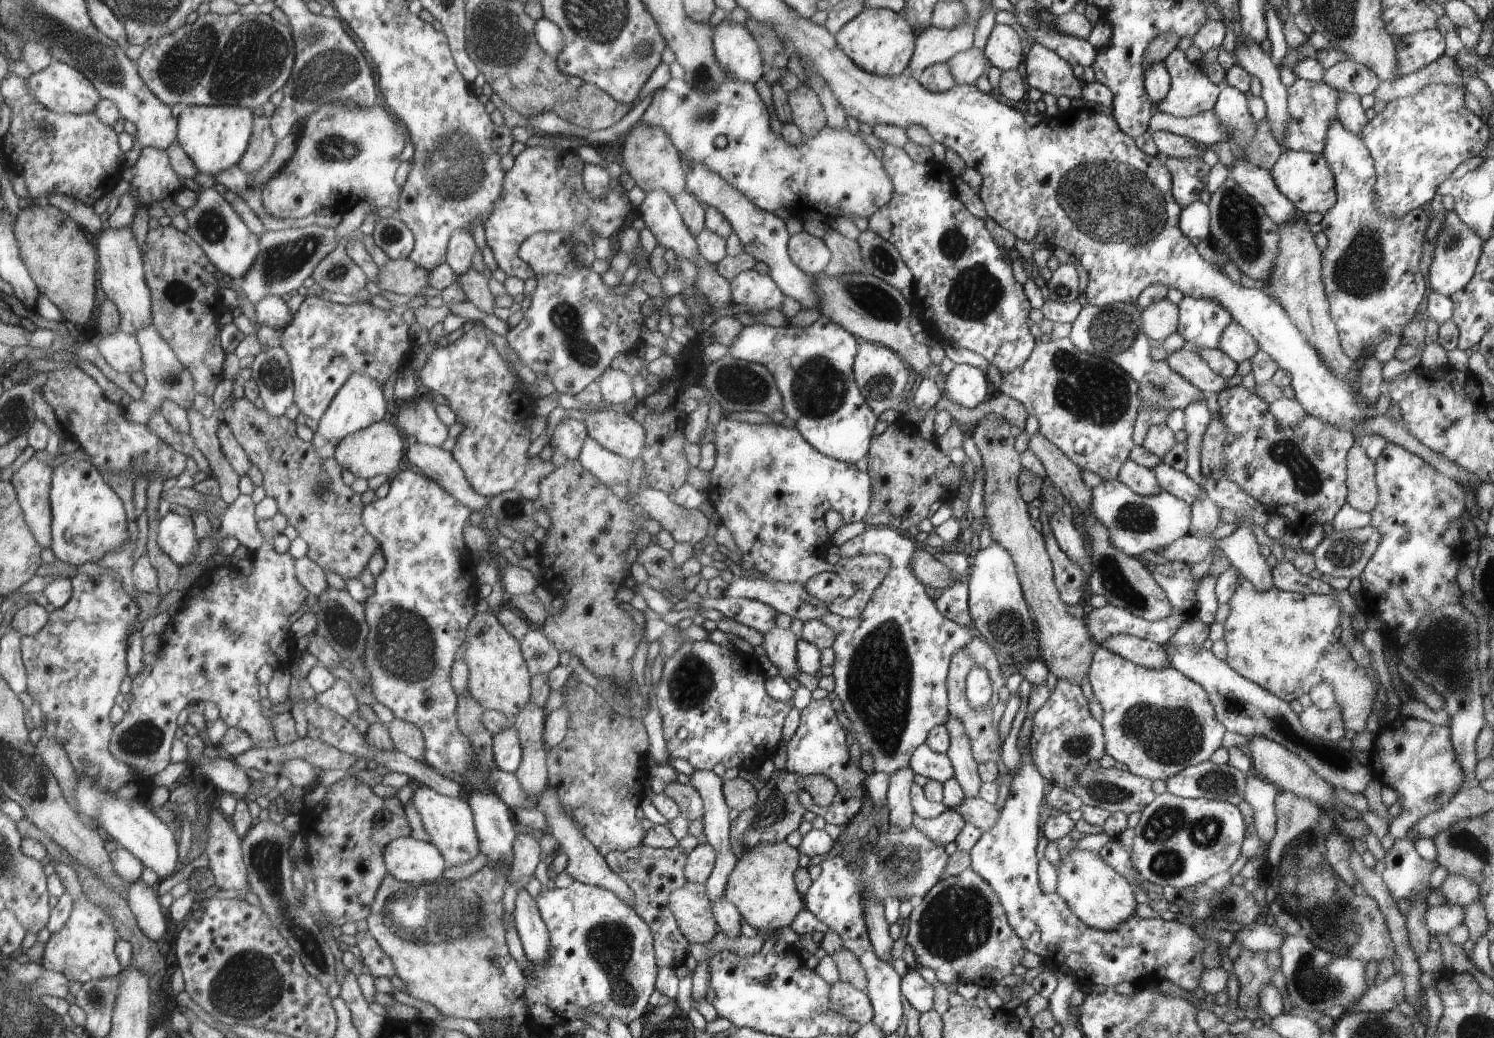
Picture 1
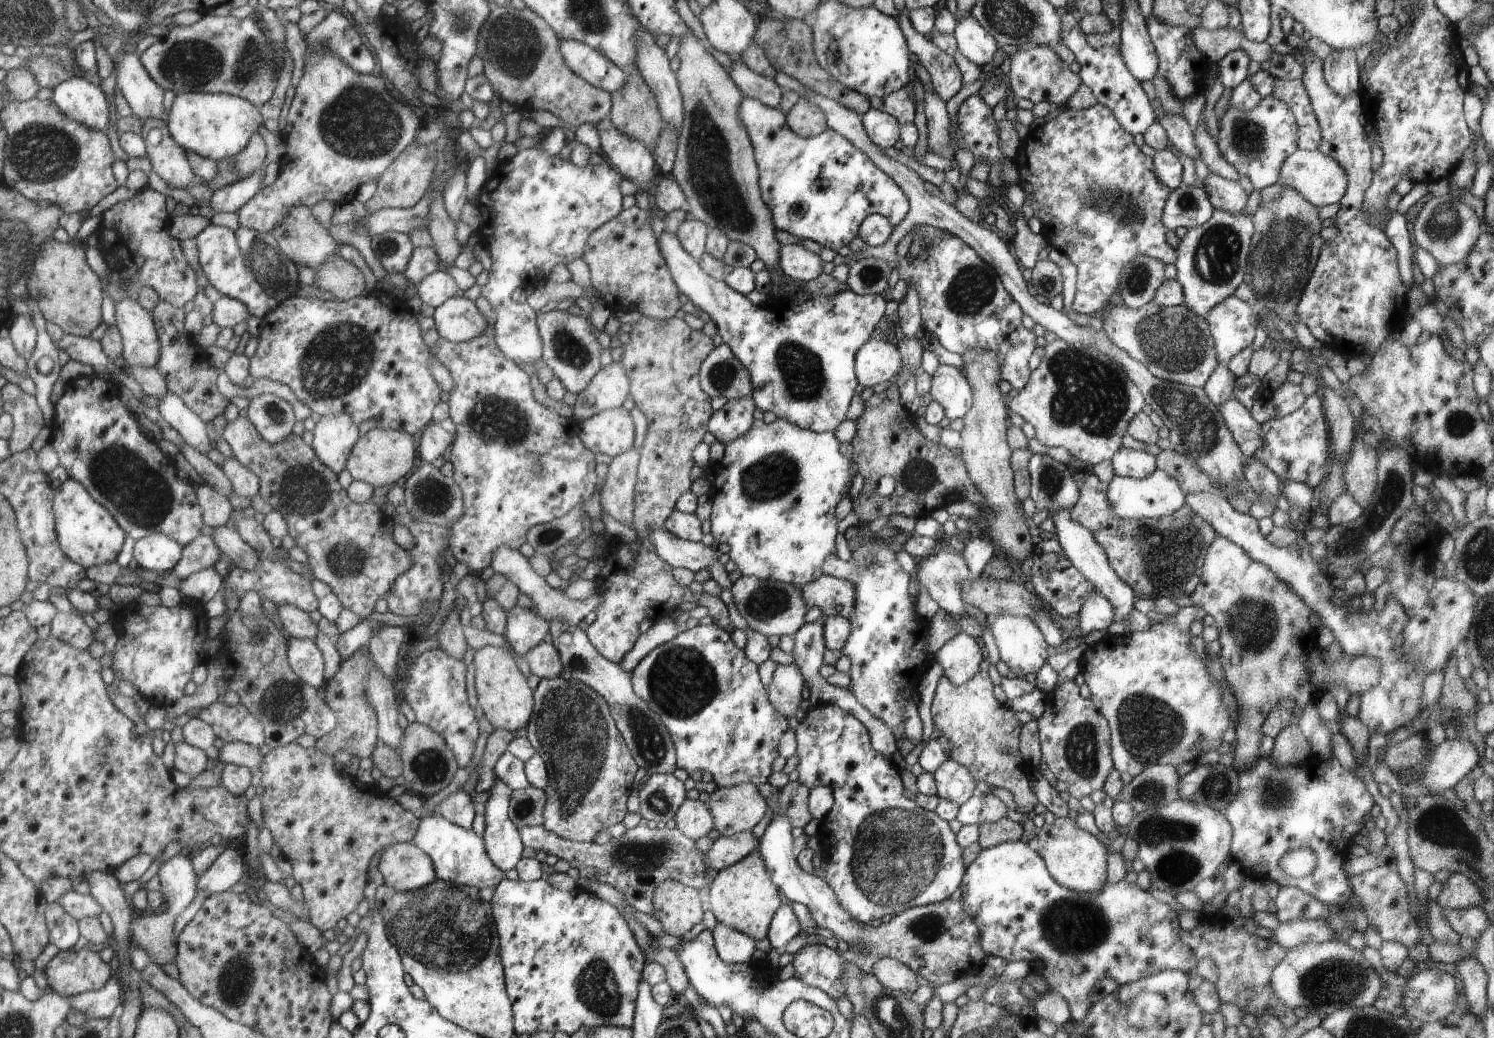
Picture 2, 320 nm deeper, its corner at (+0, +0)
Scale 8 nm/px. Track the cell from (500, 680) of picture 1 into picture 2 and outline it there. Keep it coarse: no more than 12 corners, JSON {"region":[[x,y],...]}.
{"region":[[503,648],[476,649],[478,709],[523,733],[532,690]]}

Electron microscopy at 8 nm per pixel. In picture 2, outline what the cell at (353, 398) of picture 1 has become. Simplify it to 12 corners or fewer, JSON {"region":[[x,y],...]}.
{"region":[[324,415],[312,432],[316,456],[337,475],[347,468],[358,425]]}

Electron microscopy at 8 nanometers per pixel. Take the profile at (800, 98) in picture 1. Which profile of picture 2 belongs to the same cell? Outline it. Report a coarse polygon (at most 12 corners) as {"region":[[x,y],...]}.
{"region":[[802,97],[786,115],[804,138],[827,129],[819,106]]}

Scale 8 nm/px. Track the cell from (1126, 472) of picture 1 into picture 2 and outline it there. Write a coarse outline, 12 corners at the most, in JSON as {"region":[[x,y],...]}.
{"region":[[1120,447],[1111,458],[1113,472],[1146,478],[1156,470],[1148,451]]}

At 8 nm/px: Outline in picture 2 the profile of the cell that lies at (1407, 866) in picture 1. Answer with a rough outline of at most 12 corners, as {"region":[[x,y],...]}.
{"region":[[1396,868],[1351,876],[1352,894],[1384,941],[1420,943]]}

